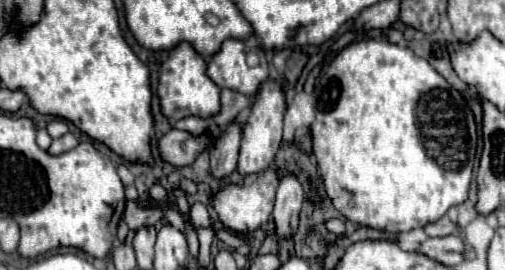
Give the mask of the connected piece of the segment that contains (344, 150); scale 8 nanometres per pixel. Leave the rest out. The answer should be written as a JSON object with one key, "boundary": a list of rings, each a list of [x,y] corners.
{"boundary":[[[363,39],[363,41],[347,45],[331,61],[331,65],[321,73],[321,77],[315,83],[315,121],[311,125],[311,137],[313,137],[313,153],[319,163],[319,173],[333,179],[335,183],[339,183],[343,189],[347,189],[355,197],[355,213],[349,213],[353,223],[375,227],[375,229],[389,229],[395,233],[411,231],[415,227],[425,227],[427,223],[441,219],[449,207],[459,205],[467,199],[475,153],[477,153],[475,117],[469,105],[465,103],[463,95],[455,87],[449,89],[449,83],[429,65],[429,61],[415,55],[409,47],[399,47],[383,39]]]}

